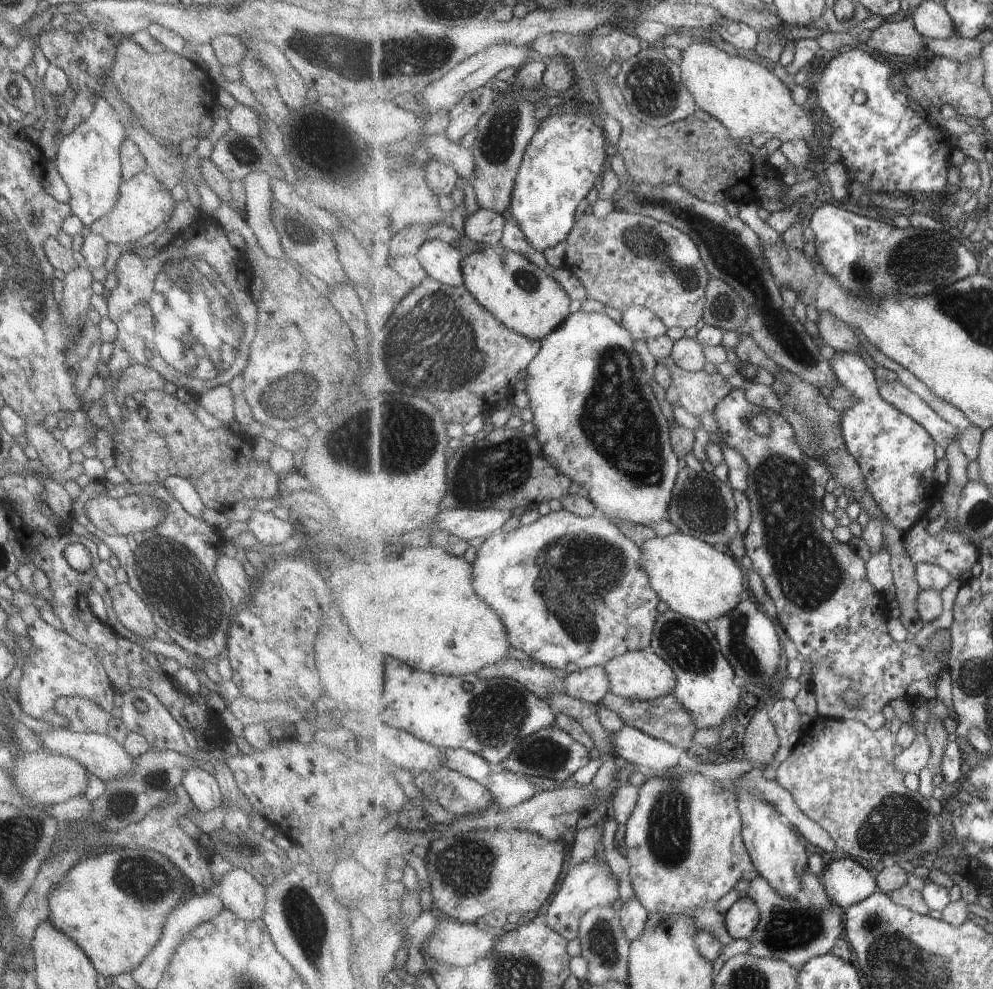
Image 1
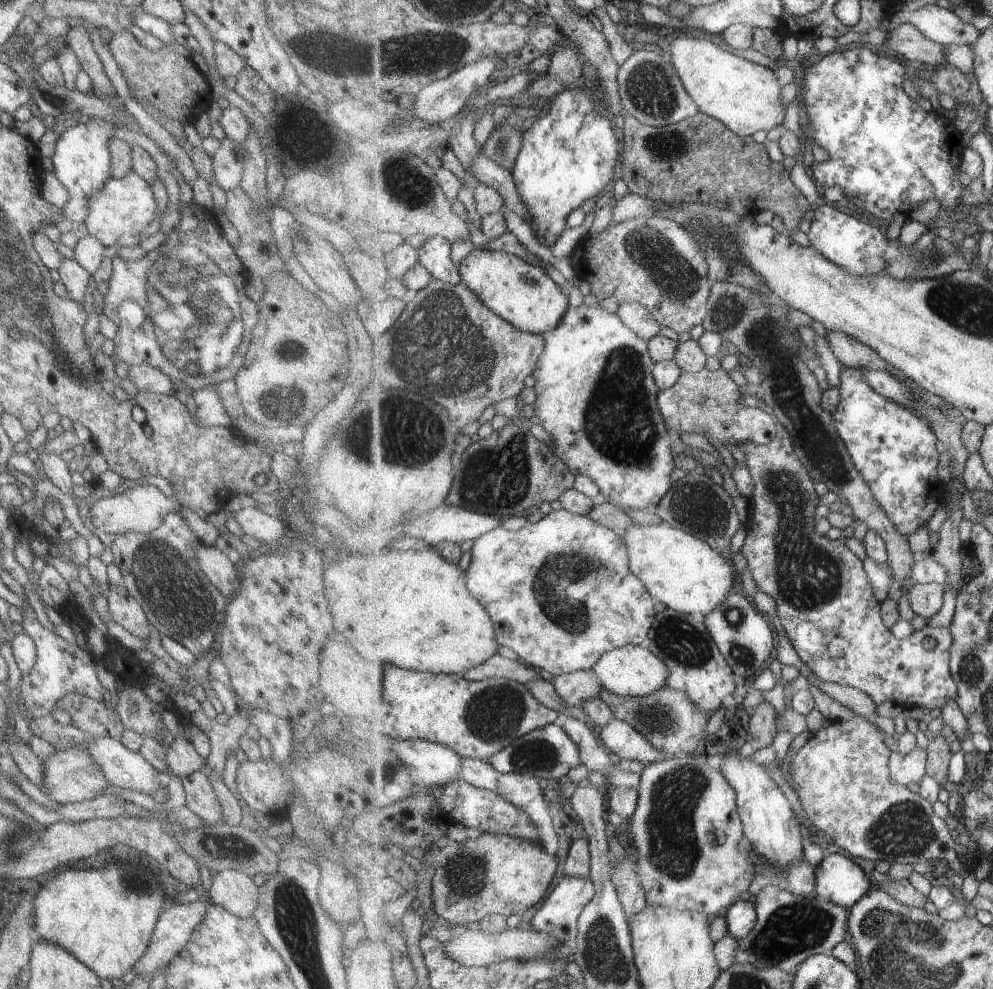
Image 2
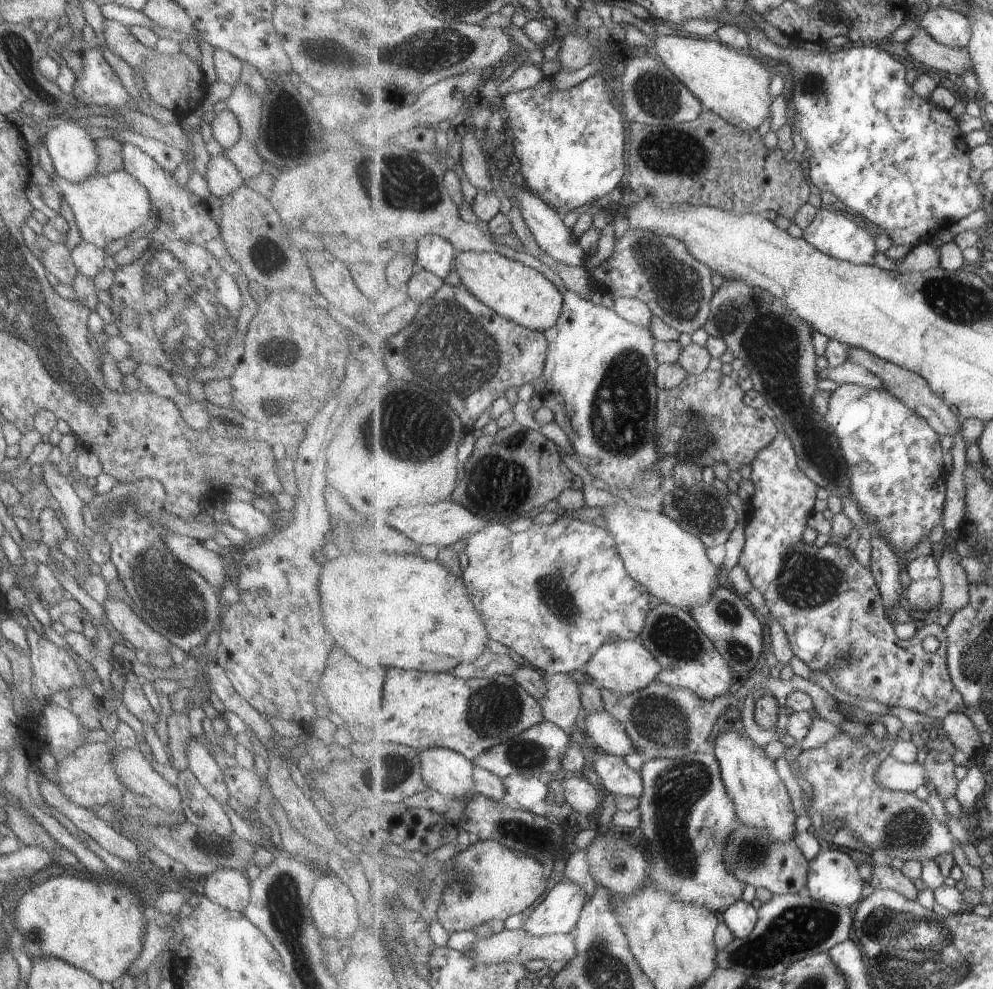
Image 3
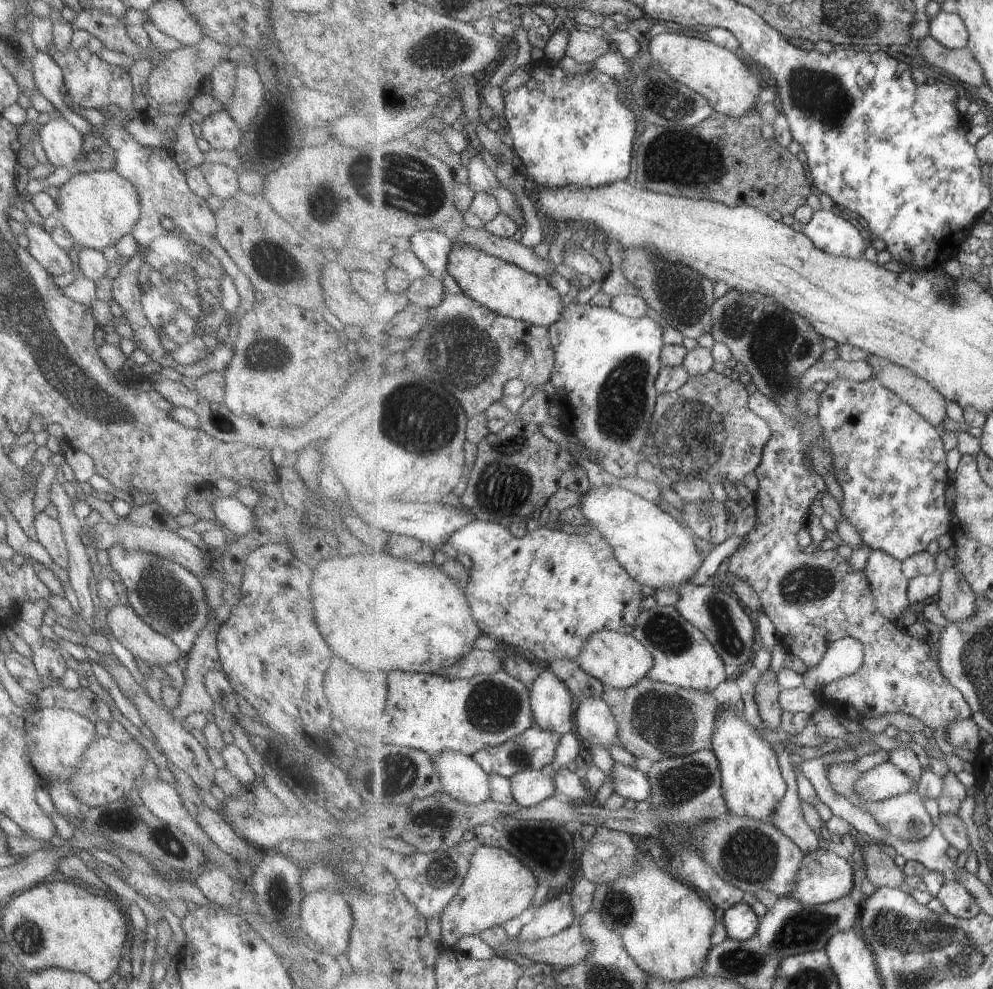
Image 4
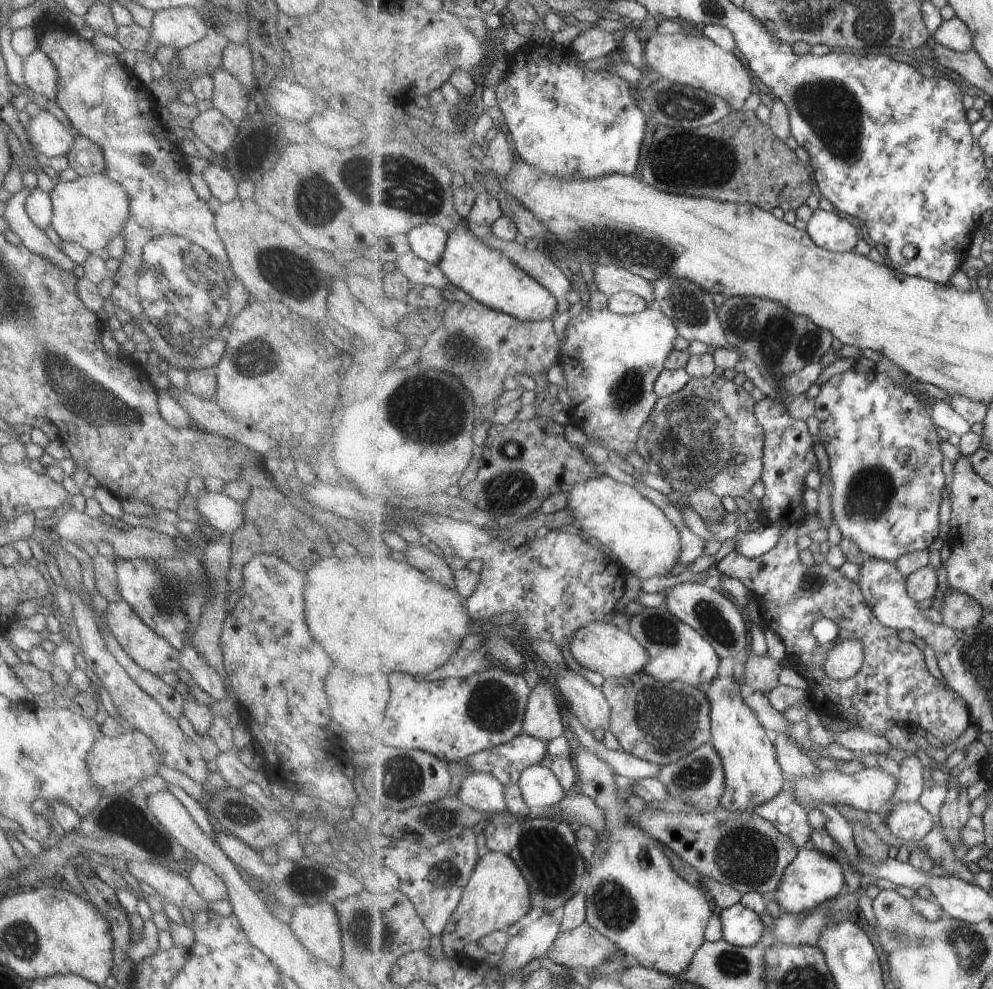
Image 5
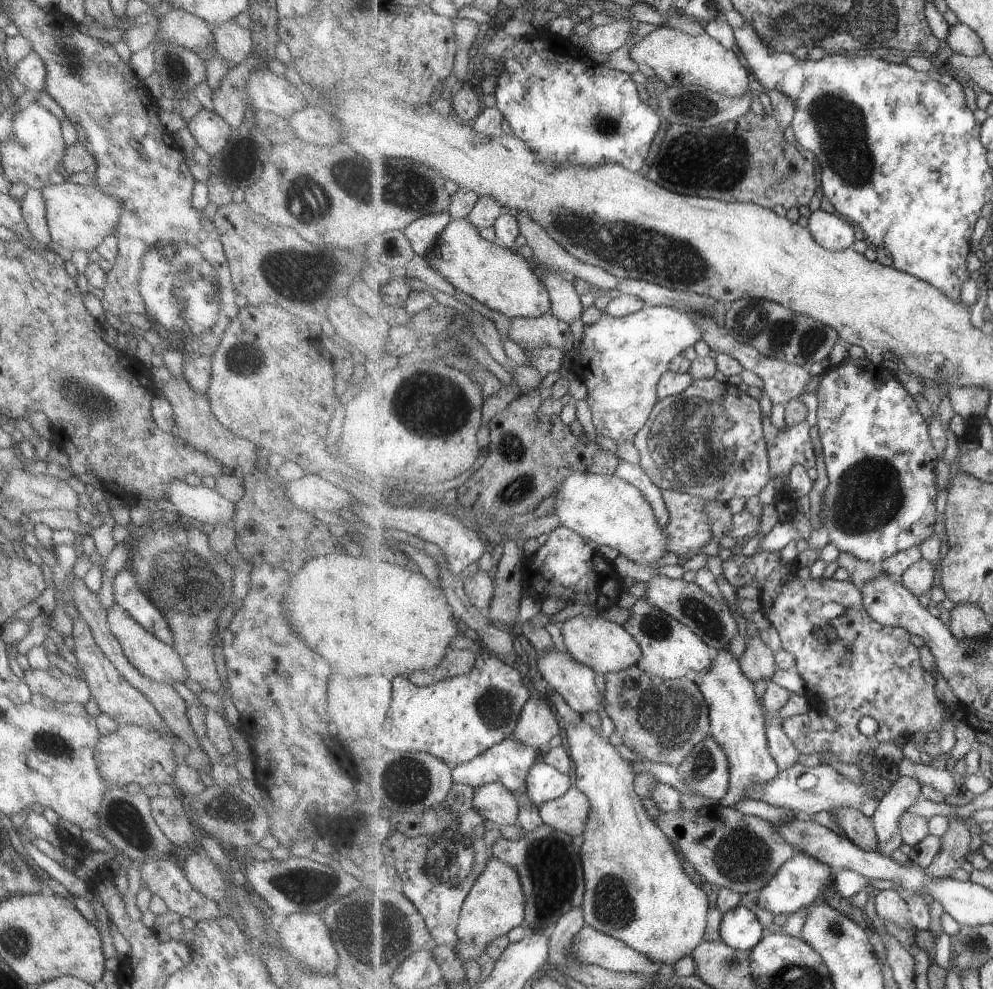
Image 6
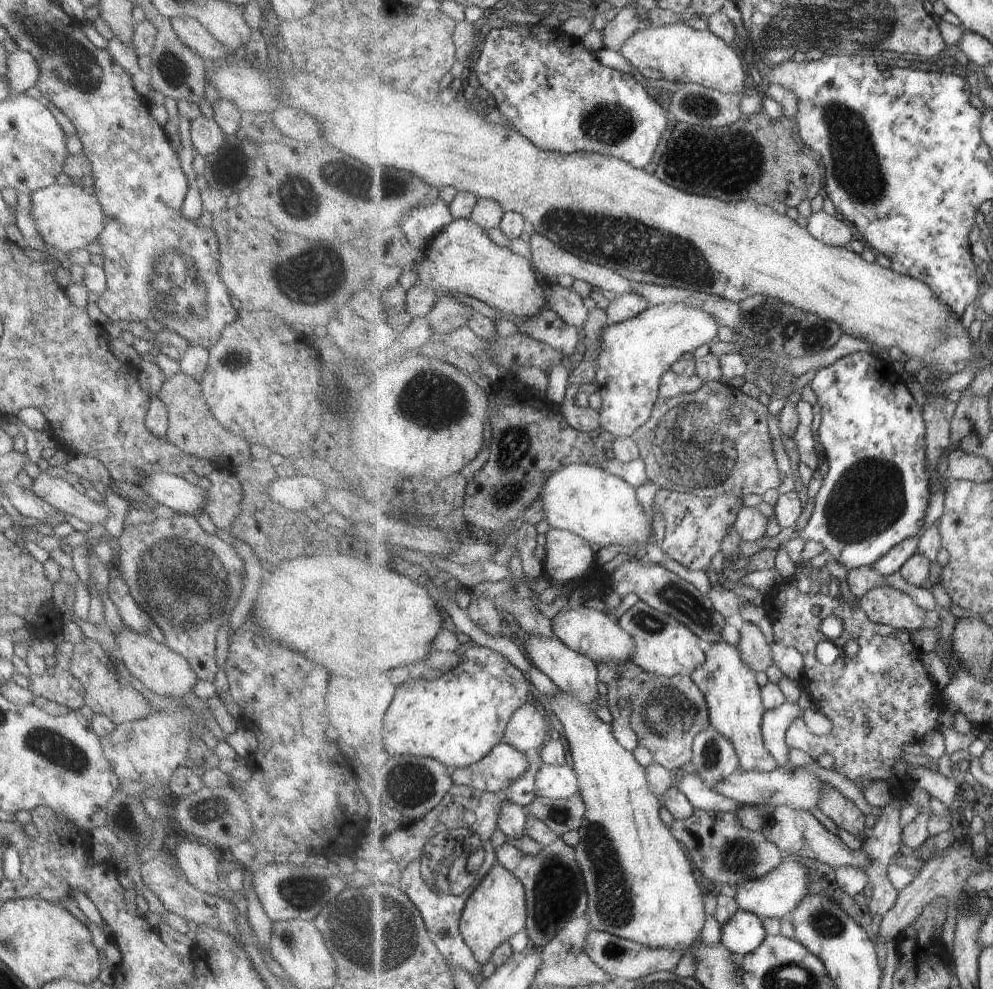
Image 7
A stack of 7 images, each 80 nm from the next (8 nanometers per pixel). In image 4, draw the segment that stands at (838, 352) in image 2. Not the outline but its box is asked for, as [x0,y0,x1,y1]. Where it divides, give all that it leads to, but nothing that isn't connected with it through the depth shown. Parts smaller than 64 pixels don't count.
[867,354,947,426]

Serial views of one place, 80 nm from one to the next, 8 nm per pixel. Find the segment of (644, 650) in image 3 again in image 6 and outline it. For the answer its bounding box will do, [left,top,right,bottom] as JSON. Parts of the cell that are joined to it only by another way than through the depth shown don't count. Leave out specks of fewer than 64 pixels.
[559,615,643,675]

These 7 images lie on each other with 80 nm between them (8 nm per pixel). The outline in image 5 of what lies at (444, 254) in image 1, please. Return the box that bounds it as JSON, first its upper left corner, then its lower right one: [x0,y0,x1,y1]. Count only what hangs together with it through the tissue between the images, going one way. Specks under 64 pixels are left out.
[408,224,448,265]

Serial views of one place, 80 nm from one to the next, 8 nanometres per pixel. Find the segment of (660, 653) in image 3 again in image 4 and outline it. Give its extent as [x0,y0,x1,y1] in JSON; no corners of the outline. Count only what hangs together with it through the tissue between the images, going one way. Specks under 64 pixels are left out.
[633,604,732,693]

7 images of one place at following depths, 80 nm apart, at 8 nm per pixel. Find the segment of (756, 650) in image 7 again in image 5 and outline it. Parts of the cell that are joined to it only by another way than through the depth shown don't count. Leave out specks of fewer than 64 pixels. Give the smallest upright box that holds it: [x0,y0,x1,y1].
[743,654,785,698]

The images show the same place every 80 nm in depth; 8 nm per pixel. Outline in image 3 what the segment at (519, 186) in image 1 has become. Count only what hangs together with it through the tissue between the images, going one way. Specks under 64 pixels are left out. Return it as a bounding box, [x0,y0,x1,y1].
[503,72,629,217]

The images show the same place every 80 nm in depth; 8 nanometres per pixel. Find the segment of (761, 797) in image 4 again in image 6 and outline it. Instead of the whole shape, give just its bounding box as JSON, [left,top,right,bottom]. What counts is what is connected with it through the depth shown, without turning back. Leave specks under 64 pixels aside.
[692,651,781,807]

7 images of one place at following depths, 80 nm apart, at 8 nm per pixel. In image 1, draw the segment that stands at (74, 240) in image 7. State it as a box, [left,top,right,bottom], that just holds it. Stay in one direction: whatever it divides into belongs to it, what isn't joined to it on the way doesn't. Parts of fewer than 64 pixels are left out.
[89,171,179,244]

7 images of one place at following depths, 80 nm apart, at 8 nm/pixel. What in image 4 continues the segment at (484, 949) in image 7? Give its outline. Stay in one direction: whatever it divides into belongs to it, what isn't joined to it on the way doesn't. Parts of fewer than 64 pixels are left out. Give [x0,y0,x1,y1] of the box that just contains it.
[440,845,538,948]

